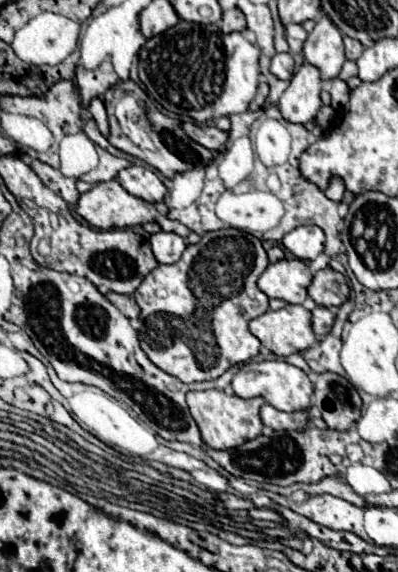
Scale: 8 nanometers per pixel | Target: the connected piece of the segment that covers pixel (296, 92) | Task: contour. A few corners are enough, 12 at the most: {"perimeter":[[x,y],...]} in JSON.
{"perimeter":[[303,63],[279,99],[283,117],[303,125],[321,109],[319,69]]}

